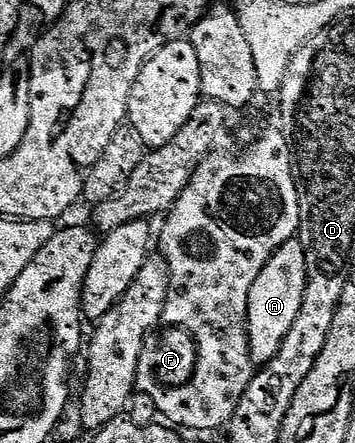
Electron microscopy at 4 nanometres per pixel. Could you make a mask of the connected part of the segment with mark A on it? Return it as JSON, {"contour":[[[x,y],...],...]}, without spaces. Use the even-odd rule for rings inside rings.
{"contour":[[[292,239],[284,243],[279,250],[265,263],[261,275],[253,283],[249,291],[249,307],[247,308],[247,334],[249,335],[249,347],[251,348],[251,359],[256,366],[264,367],[279,353],[279,348],[285,343],[285,337],[297,323],[297,317],[303,309],[303,300],[307,290],[307,249],[303,242]]]}

